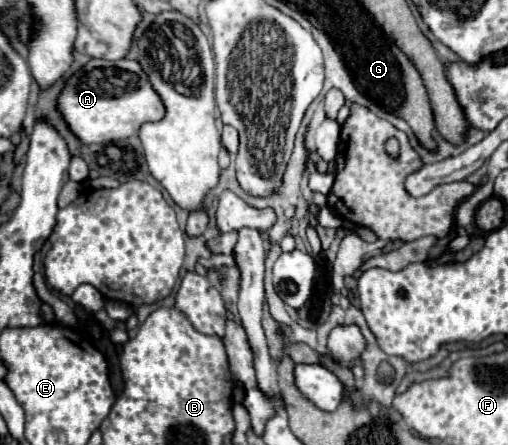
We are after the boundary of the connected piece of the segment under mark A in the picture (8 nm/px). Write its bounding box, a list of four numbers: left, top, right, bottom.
[57,58,165,142]

